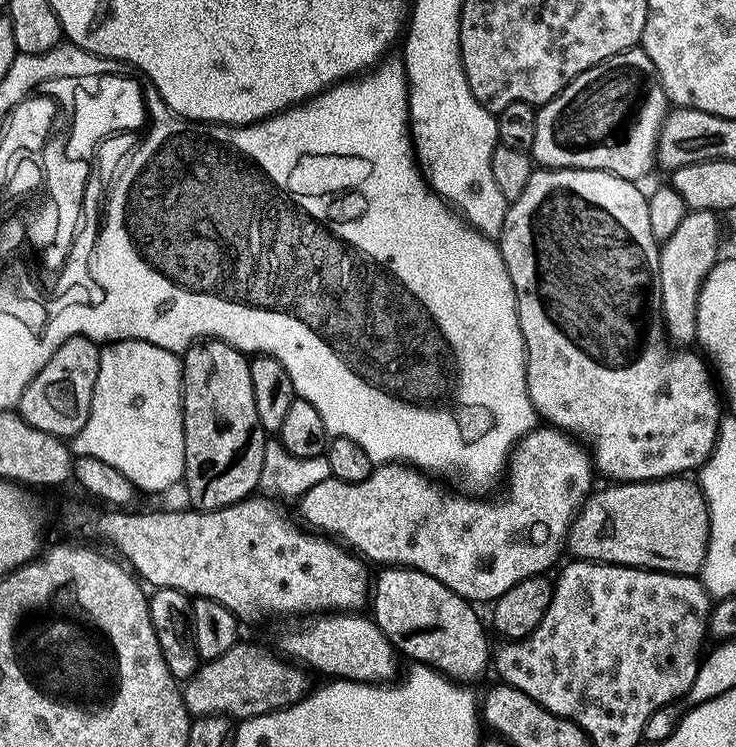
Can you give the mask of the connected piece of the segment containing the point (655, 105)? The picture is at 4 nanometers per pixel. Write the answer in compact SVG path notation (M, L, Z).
M637 46L582 70L535 113L530 156L540 168L602 170L640 182L654 168L656 143L670 101L654 62Z

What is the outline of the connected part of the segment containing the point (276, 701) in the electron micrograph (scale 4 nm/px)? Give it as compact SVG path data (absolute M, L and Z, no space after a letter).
M238 642L234 646L230 646L230 650L226 650L226 654L201 663L200 667L196 669L196 673L189 680L183 681L182 684L184 705L188 708L189 713L196 718L226 716L239 722L261 716L267 712L277 712L279 708L289 708L291 704L297 704L303 696L309 695L309 673L291 659L273 652L268 648L263 648L260 644Z

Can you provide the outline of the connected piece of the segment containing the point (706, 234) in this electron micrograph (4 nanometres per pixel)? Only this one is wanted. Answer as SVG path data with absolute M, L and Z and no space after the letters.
M689 214L684 217L683 222L674 230L674 234L670 234L668 240L663 241L662 247L660 249L660 261L658 262L658 270L660 271L660 306L662 309L662 315L664 317L664 331L673 341L677 340L677 345L688 346L696 340L696 307L698 306L698 294L700 293L700 288L704 285L704 280L708 277L708 271L717 264L718 255L716 256L716 251L720 248L720 228L716 224L700 224L701 217L696 214Z

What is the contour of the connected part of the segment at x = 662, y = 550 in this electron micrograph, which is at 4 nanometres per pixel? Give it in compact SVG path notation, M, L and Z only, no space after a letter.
M683 475L673 476L667 480L638 480L635 482L616 482L611 486L612 488L604 488L599 492L599 490L593 491L591 495L585 499L584 503L580 505L579 512L576 513L572 524L568 527L568 535L566 537L566 548L567 551L572 551L571 554L575 559L578 560L594 560L601 564L625 564L627 568L650 568L658 572L669 572L670 574L678 574L679 576L696 576L697 573L703 569L704 559L706 558L706 554L708 553L708 539L710 538L710 514L708 513L708 499L704 497L704 490L700 487L699 483L695 479L688 480L692 478L685 478Z

